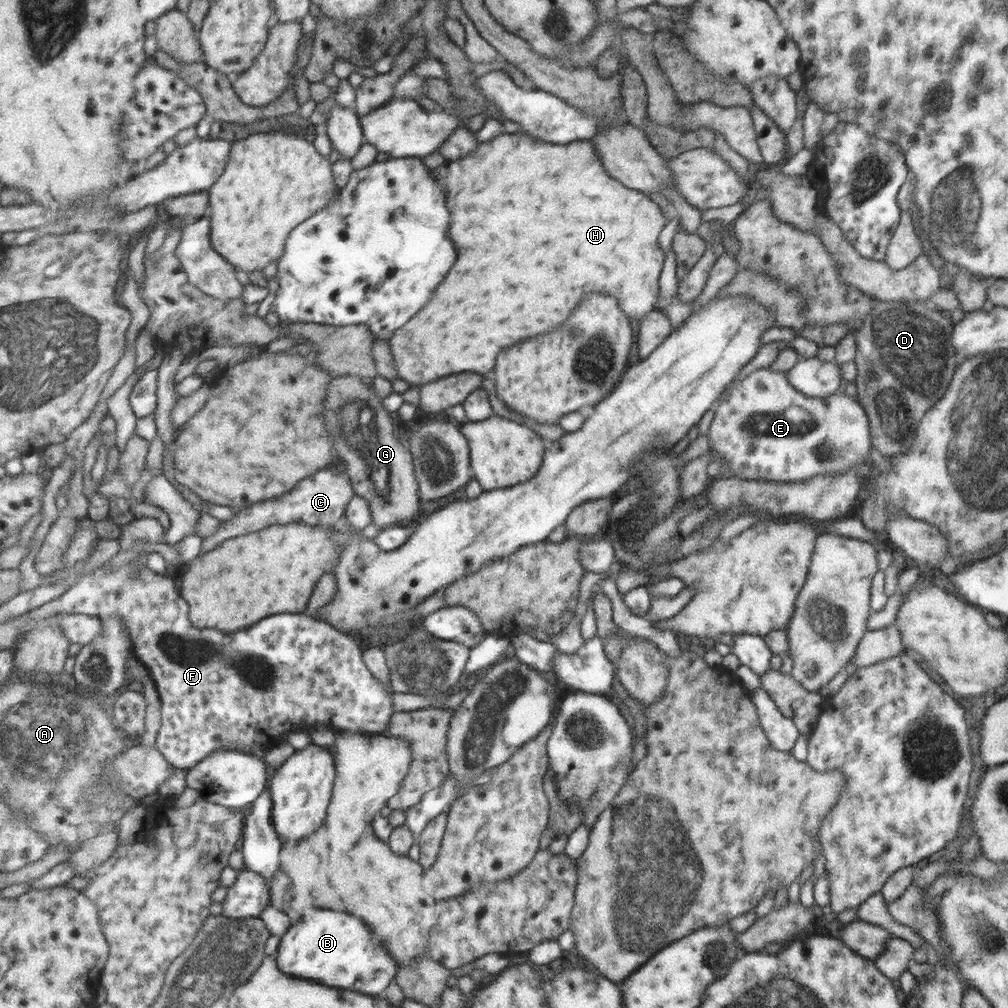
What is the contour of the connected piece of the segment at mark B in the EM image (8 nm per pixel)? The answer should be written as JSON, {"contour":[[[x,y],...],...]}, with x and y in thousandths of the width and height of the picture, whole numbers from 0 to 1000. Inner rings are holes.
{"contour":[[[309,903],[296,916],[291,916],[287,925],[281,929],[276,947],[276,957],[283,966],[301,972],[313,972],[316,976],[348,982],[360,987],[376,988],[394,971],[397,958],[388,950],[387,942],[380,938],[380,935],[366,923],[366,919],[346,907],[346,905],[332,905],[332,903]]]}

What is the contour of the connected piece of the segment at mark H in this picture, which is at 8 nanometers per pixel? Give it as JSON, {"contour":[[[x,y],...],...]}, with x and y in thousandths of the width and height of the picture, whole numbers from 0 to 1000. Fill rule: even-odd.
{"contour":[[[521,131],[510,133],[499,133],[493,137],[475,143],[475,148],[463,156],[453,160],[442,160],[440,164],[430,168],[431,174],[441,184],[443,193],[443,204],[447,208],[447,236],[453,242],[455,248],[455,260],[451,262],[451,268],[447,268],[443,280],[432,288],[432,296],[424,302],[424,308],[416,312],[416,315],[410,315],[400,327],[394,327],[386,336],[392,352],[393,364],[399,377],[409,382],[424,381],[434,375],[453,371],[453,369],[475,369],[483,371],[491,365],[493,353],[505,345],[511,343],[517,337],[537,333],[543,329],[549,329],[555,325],[563,315],[568,312],[568,308],[574,304],[574,298],[578,298],[580,292],[586,292],[590,288],[598,288],[600,292],[610,292],[614,300],[618,300],[618,312],[622,315],[634,317],[645,311],[654,294],[654,268],[658,264],[658,250],[652,244],[652,232],[660,224],[660,216],[656,216],[656,206],[645,198],[643,193],[637,190],[623,188],[613,178],[608,177],[598,163],[588,139],[570,140],[563,144],[553,144]]]}

